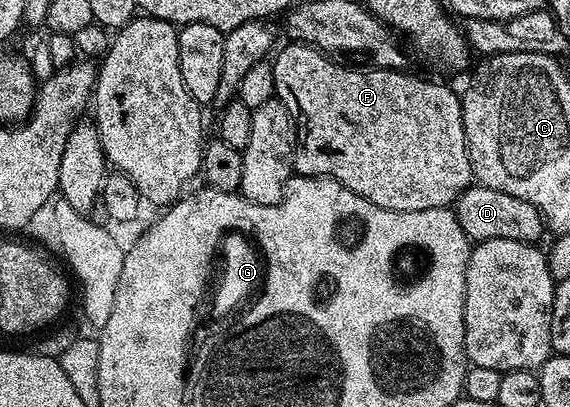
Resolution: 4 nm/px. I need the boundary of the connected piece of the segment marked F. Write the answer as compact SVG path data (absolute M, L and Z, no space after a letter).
M287 43L287 46L274 54L271 66L273 67L273 83L275 96L285 107L289 107L291 116L295 118L297 130L297 144L295 146L294 172L300 177L331 177L340 181L349 191L369 199L377 207L385 207L393 211L425 211L426 209L445 209L454 206L460 195L472 184L473 174L471 160L467 150L467 140L463 130L463 103L458 92L454 93L447 85L438 85L435 81L426 81L423 77L414 77L408 71L397 69L350 69L347 65L338 65L338 60L332 59L319 49L312 49L302 43Z

